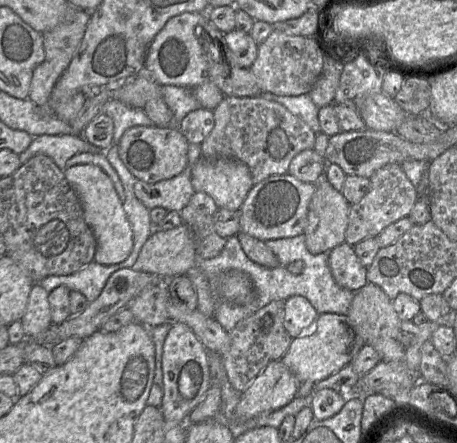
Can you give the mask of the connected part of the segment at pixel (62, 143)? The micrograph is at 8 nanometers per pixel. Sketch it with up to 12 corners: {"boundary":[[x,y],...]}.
{"boundary":[[40,135],[21,154],[21,165],[36,154],[64,171],[75,154],[98,149],[83,135]]}

